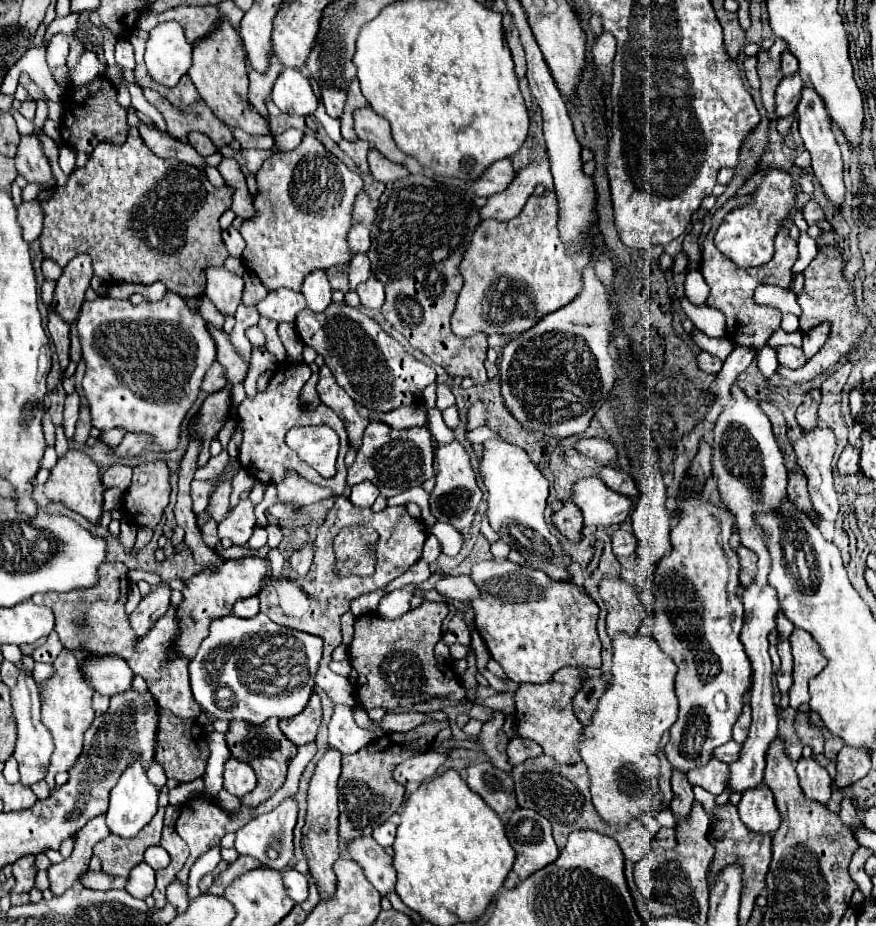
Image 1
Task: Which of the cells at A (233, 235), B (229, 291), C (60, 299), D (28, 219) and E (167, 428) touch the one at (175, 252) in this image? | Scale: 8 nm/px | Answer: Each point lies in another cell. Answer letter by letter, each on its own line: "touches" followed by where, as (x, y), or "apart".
A: touches (223, 243)
B: touches (205, 275)
C: touches (86, 255)
D: touches (42, 218)
E: touches (177, 292)

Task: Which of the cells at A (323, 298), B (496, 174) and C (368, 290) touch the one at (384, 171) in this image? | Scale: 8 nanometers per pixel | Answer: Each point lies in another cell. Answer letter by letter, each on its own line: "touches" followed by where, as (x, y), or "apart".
A: apart
B: apart
C: apart

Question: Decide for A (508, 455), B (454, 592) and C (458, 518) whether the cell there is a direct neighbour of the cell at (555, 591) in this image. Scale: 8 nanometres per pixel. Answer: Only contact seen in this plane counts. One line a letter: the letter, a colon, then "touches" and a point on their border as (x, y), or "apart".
A: touches (547, 573)
B: touches (478, 588)
C: apart

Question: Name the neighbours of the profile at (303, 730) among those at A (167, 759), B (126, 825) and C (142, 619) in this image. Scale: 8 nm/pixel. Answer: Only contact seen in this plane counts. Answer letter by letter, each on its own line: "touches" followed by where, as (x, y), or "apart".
A: apart
B: apart
C: apart

